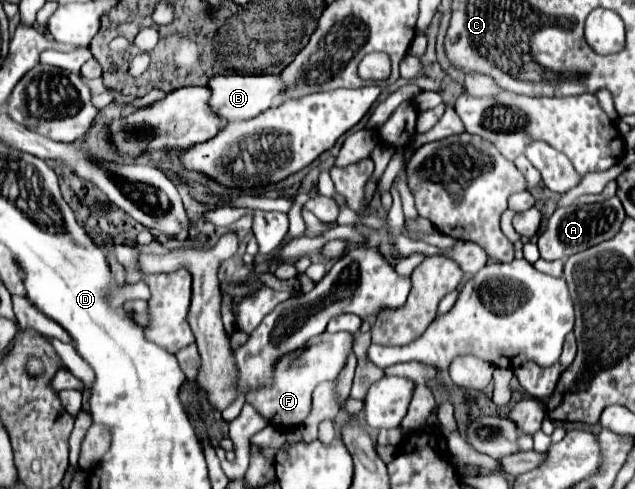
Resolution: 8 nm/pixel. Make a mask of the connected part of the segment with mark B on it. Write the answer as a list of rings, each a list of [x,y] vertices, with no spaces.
[[[219,75],[209,81],[209,87],[213,89],[211,95],[211,109],[225,117],[227,121],[247,121],[269,107],[277,103],[277,99],[283,95],[287,85],[283,83],[281,75]]]

